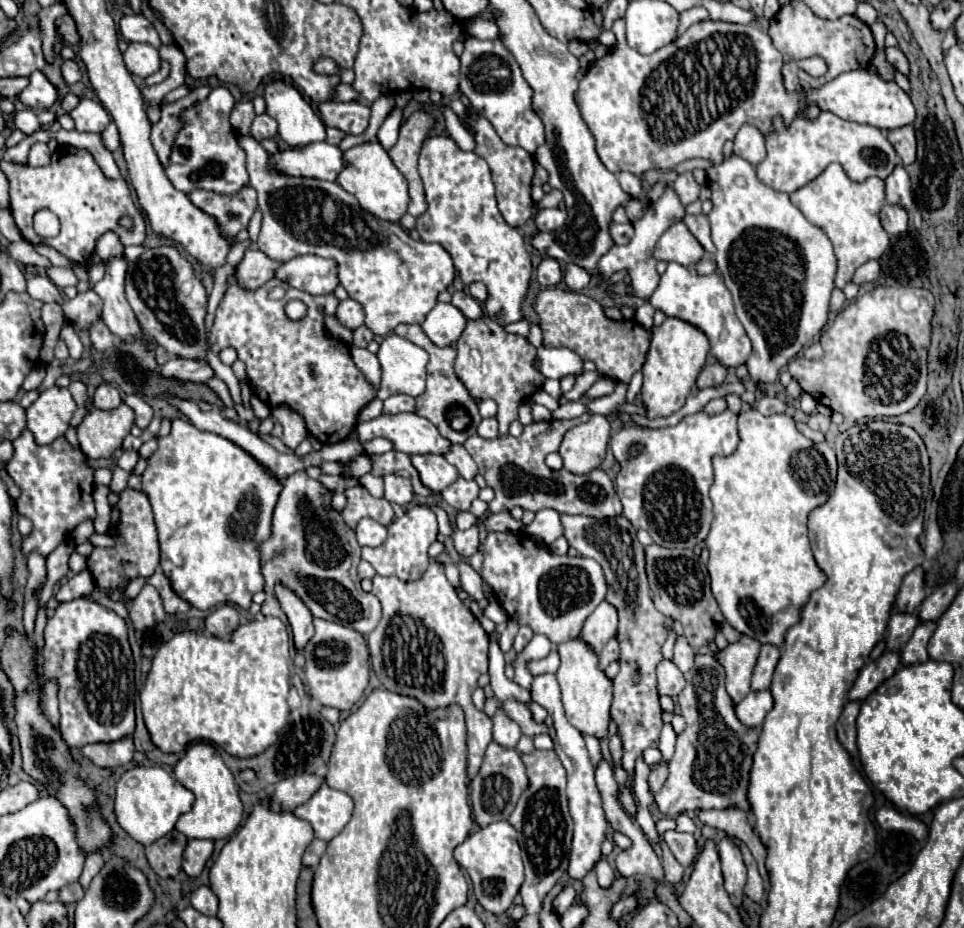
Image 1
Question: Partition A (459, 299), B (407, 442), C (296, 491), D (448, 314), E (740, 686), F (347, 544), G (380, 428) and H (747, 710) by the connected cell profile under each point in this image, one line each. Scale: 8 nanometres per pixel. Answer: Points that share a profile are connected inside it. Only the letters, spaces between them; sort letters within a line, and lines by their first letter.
A
B G
C F
D
E
H

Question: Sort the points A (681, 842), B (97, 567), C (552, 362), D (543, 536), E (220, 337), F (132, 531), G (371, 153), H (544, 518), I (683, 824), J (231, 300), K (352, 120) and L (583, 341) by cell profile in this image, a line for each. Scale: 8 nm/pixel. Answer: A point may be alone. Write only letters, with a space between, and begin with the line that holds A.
A
B F
C
D H
E J
G
I
K
L

